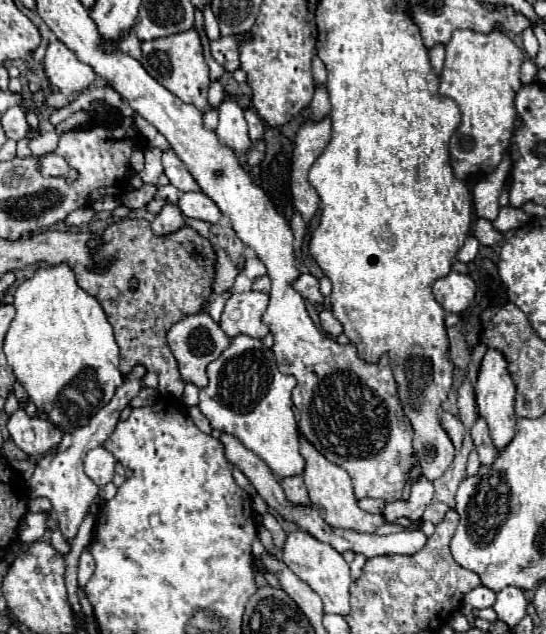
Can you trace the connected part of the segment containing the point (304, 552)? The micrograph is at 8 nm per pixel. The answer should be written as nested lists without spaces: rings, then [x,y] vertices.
[[[304,530],[290,532],[282,548],[282,562],[322,598],[324,612],[340,614],[340,616],[346,616],[350,612],[350,592],[348,592],[352,584],[350,566],[342,558],[342,554],[338,554],[330,544],[316,540],[312,534]]]

